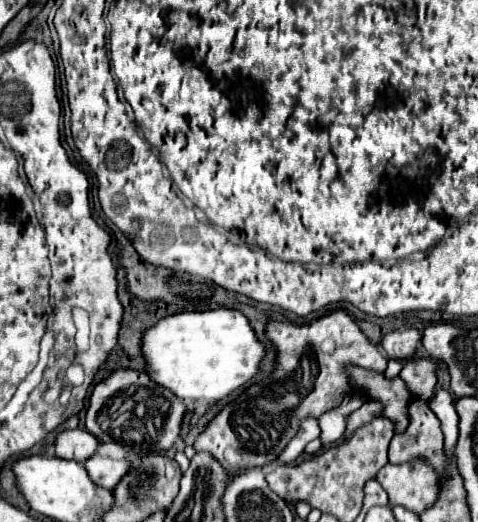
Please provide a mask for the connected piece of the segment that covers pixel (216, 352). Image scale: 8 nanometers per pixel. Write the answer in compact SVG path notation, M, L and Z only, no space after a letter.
M234 309L176 313L164 317L144 333L142 341L146 359L144 369L158 385L164 385L186 401L226 399L258 375L266 355L266 345L256 337L248 317Z

